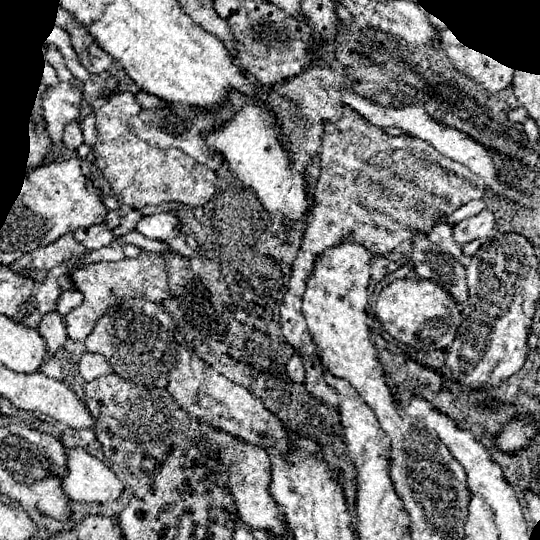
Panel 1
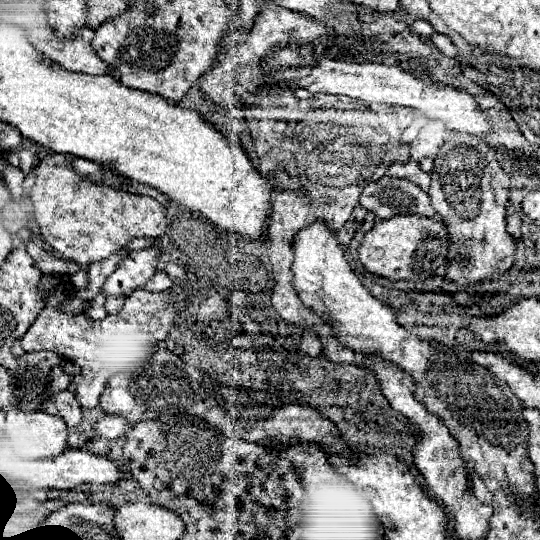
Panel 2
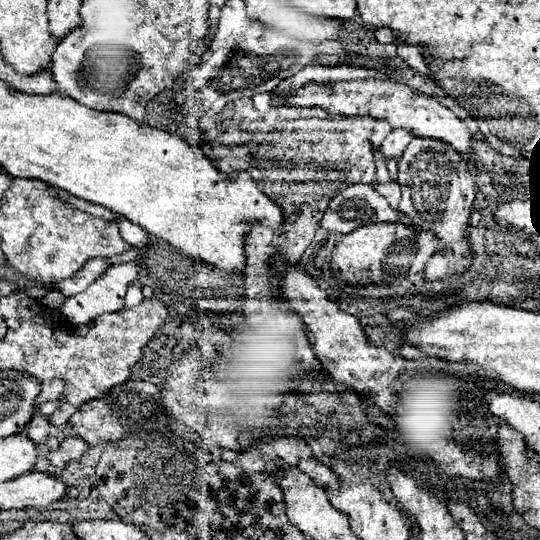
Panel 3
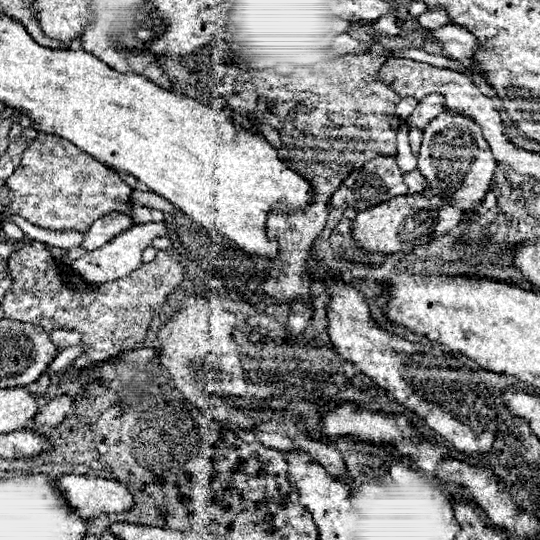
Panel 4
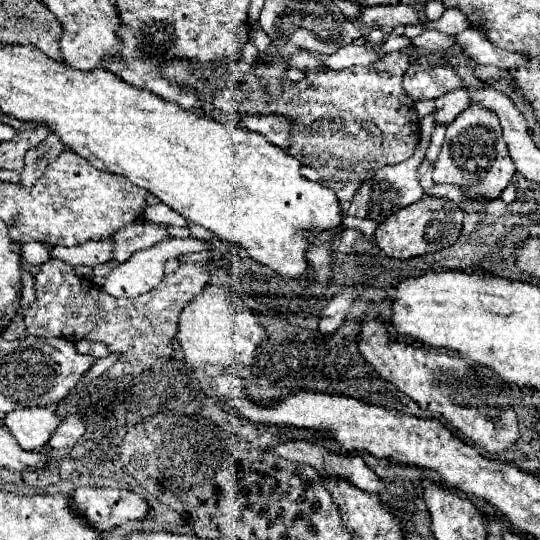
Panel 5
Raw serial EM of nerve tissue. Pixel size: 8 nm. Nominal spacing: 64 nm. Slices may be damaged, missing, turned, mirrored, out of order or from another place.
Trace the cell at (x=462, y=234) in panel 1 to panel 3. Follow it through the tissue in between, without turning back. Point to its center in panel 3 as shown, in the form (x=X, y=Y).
(x=393, y=146)

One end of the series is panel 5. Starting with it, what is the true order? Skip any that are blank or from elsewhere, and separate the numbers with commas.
5, 4, 3, 2, 1

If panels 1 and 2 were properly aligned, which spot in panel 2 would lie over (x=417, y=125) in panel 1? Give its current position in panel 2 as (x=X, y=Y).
(x=326, y=79)

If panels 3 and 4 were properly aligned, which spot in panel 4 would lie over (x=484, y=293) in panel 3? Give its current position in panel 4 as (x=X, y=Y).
(x=496, y=278)

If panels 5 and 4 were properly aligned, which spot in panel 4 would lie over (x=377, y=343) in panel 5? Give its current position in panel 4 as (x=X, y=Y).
(x=354, y=334)

